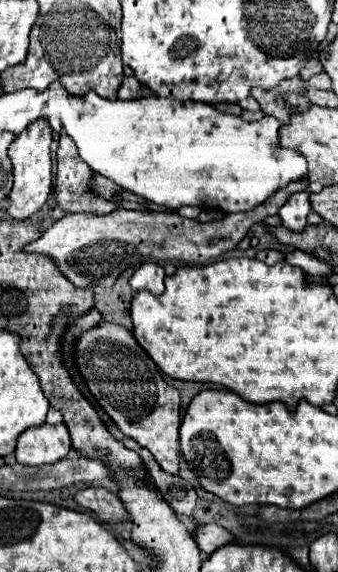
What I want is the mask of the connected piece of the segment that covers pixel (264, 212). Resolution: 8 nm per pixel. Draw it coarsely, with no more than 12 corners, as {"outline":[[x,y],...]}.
{"outline":[[308,182],[218,222],[66,214],[28,246],[70,278],[208,264]]}

